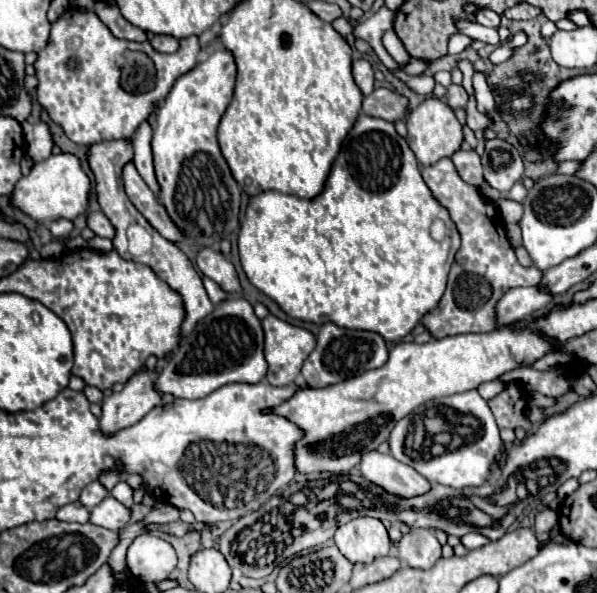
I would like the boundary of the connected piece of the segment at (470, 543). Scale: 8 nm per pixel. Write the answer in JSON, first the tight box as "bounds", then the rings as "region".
{"bounds":[460,533,490,549],"region":[[[468,533],[468,535],[460,537],[460,541],[462,541],[462,545],[464,545],[466,549],[478,549],[478,547],[490,543],[490,539],[484,537],[482,533]]]}

